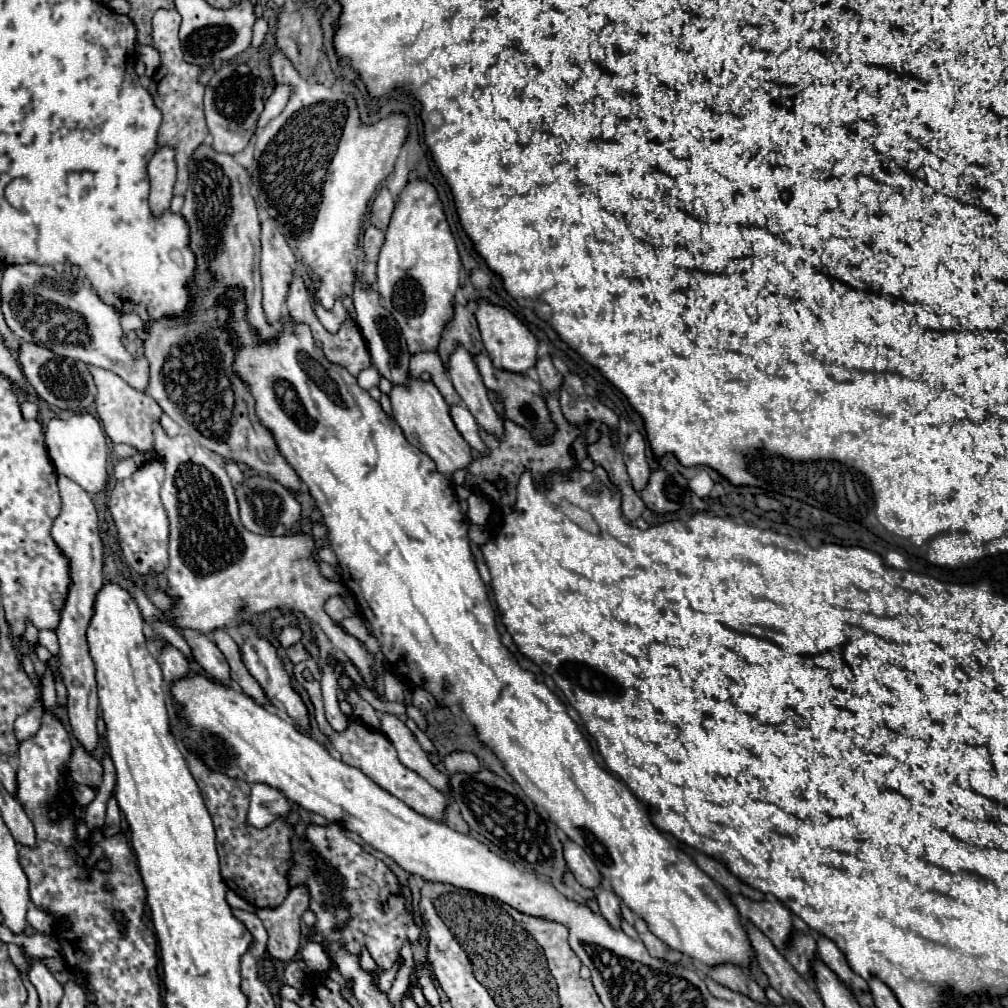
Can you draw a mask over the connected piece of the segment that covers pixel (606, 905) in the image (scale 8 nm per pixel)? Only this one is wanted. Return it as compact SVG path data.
M596 889L596 901L600 905L600 913L604 915L604 919L614 929L620 929L620 921L622 921L622 915L620 915L620 899L612 891Z

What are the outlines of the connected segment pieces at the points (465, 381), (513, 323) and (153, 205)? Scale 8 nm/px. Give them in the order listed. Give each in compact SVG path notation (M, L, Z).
M458 347L450 355L448 375L452 379L456 393L462 397L462 403L472 411L478 425L486 433L490 433L498 439L504 439L504 421L488 397L488 389L484 387L484 383L480 379L474 357L466 349Z
M480 301L478 303L478 311L476 311L476 321L478 321L480 333L482 333L486 355L492 359L492 365L496 369L504 369L504 371L512 371L512 373L522 373L524 375L530 367L536 365L538 341L526 329L526 325L522 325L518 321L518 317L514 313L510 313L504 307L496 307L496 305L490 305L486 301Z
M160 147L156 151L156 155L150 159L148 177L150 177L148 205L152 209L152 215L160 217L160 213L170 209L172 187L174 187L174 181L176 181L174 151L170 147Z

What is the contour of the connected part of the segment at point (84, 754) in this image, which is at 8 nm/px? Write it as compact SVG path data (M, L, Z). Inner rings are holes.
M80 743L74 747L68 769L74 783L82 783L88 787L100 787L102 783L102 763L92 753L88 753Z

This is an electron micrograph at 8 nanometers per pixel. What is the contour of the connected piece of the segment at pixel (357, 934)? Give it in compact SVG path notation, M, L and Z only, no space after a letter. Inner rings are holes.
M332 823L330 827L308 825L306 833L300 837L300 845L294 847L294 867L290 871L290 885L308 885L310 889L310 909L316 913L318 919L314 931L310 933L310 941L322 943L322 939L328 939L332 943L330 951L346 947L350 953L360 953L362 947L366 947L378 965L376 973L390 969L394 959L400 959L398 953L406 939L410 943L418 941L420 931L414 925L414 917L406 913L396 875L378 857L366 853L356 841L348 839L338 823Z

